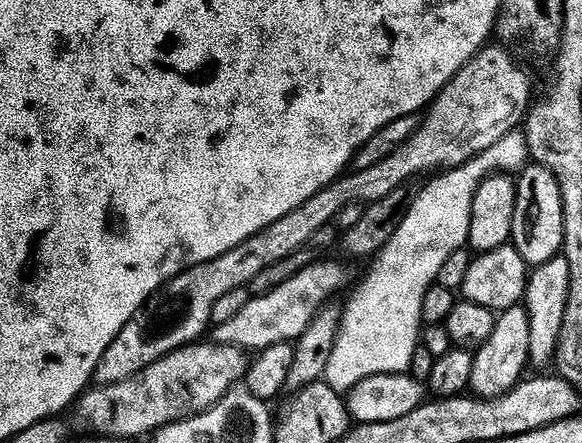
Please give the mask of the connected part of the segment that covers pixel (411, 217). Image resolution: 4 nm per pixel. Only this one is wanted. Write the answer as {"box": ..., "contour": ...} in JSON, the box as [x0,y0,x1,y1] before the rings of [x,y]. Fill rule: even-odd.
{"box":[323,130,530,393],"contour":[[[515,130],[497,141],[495,145],[464,163],[463,166],[446,169],[434,174],[422,191],[418,190],[413,197],[403,225],[387,241],[387,245],[372,260],[373,268],[369,276],[361,283],[361,289],[353,300],[344,306],[341,318],[340,333],[336,337],[335,350],[327,363],[323,379],[336,391],[345,393],[361,380],[371,376],[406,374],[415,360],[416,349],[421,341],[423,331],[423,305],[428,291],[438,282],[440,270],[447,259],[469,242],[471,229],[471,205],[475,193],[484,179],[495,174],[515,175],[523,171],[530,162],[527,141],[522,130]]]}

